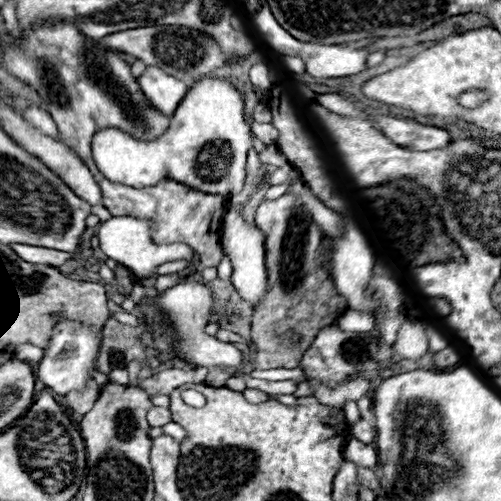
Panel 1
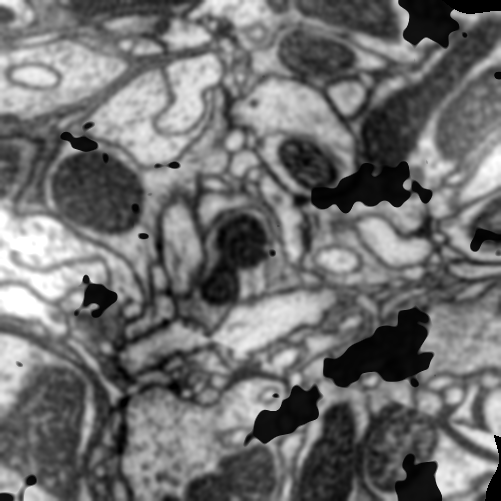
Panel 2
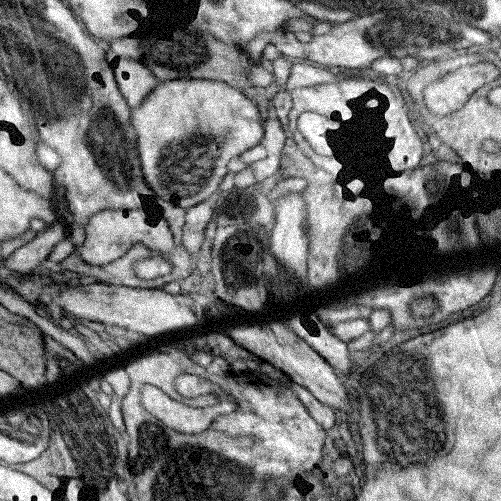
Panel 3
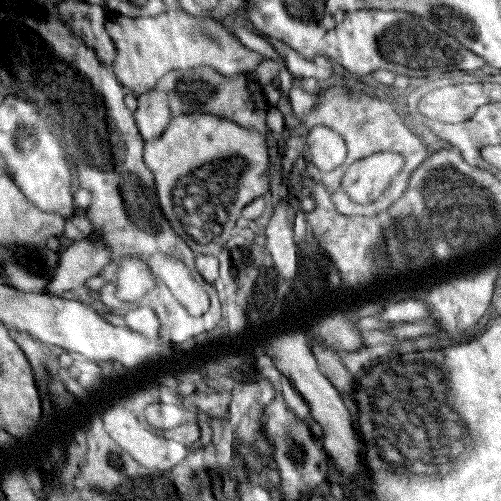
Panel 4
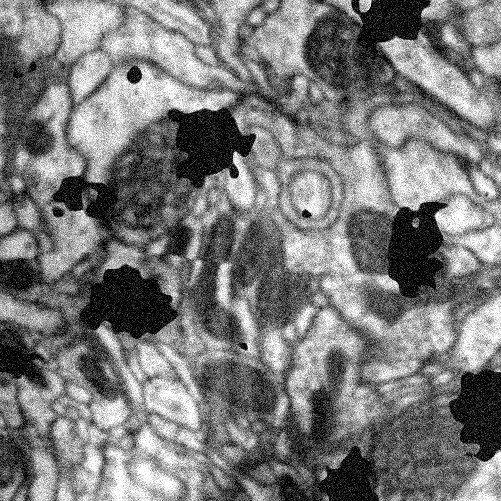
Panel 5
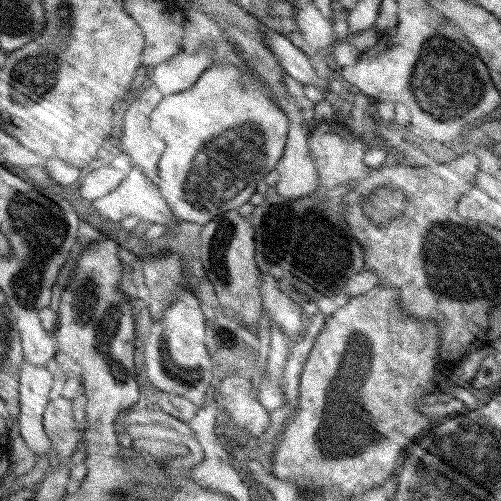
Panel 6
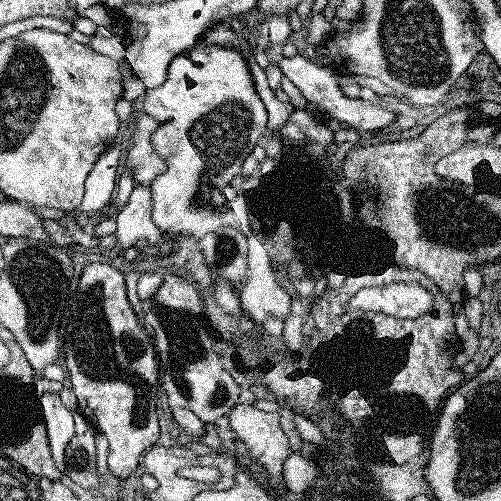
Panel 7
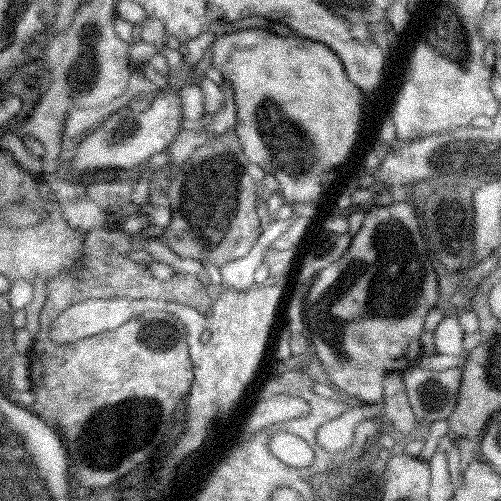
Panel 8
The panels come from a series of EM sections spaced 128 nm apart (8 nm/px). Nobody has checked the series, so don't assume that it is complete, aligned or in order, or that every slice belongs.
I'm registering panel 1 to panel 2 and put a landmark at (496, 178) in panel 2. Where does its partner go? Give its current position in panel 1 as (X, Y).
(24, 144)

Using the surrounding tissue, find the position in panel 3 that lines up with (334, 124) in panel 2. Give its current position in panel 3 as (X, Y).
(148, 126)

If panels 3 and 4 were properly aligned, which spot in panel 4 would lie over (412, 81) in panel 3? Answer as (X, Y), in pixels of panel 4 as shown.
(413, 92)

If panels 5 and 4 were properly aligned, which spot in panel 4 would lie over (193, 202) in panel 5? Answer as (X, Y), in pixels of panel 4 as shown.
(233, 230)

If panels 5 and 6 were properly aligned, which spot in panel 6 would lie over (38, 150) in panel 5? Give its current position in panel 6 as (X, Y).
(126, 136)

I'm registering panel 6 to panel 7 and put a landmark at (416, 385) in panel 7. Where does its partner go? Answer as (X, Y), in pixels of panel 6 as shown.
(414, 411)

